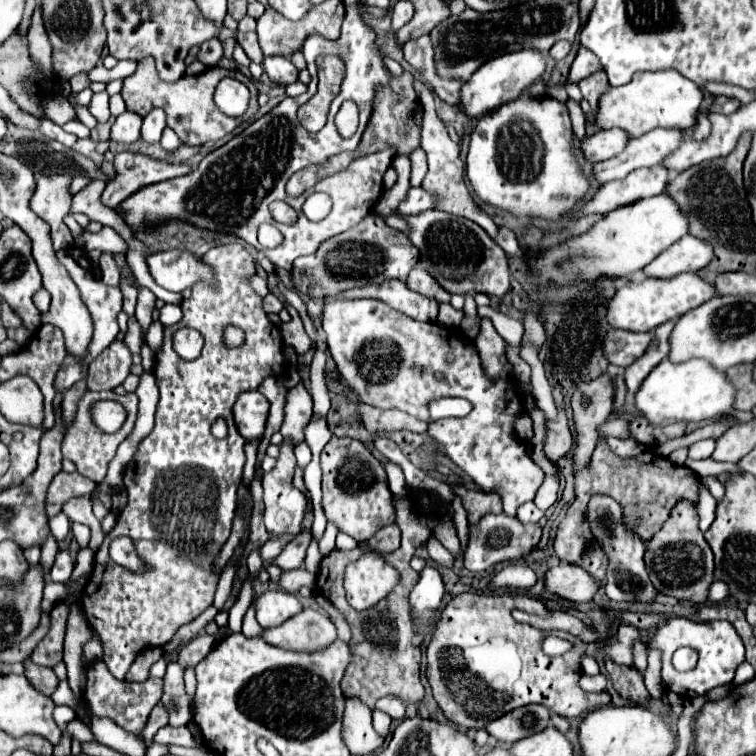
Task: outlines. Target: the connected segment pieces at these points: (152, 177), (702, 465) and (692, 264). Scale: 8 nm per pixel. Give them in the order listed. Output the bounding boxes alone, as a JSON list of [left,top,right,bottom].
[[102,151,192,209],[686,458,738,476],[646,235,714,277]]

